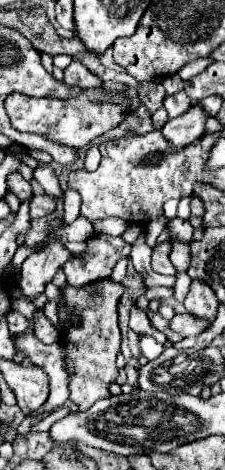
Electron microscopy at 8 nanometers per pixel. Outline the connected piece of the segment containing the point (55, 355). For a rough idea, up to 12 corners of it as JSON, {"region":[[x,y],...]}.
{"region":[[22,336],[16,346],[50,374],[48,402],[28,414],[60,408],[68,396],[64,344]]}

